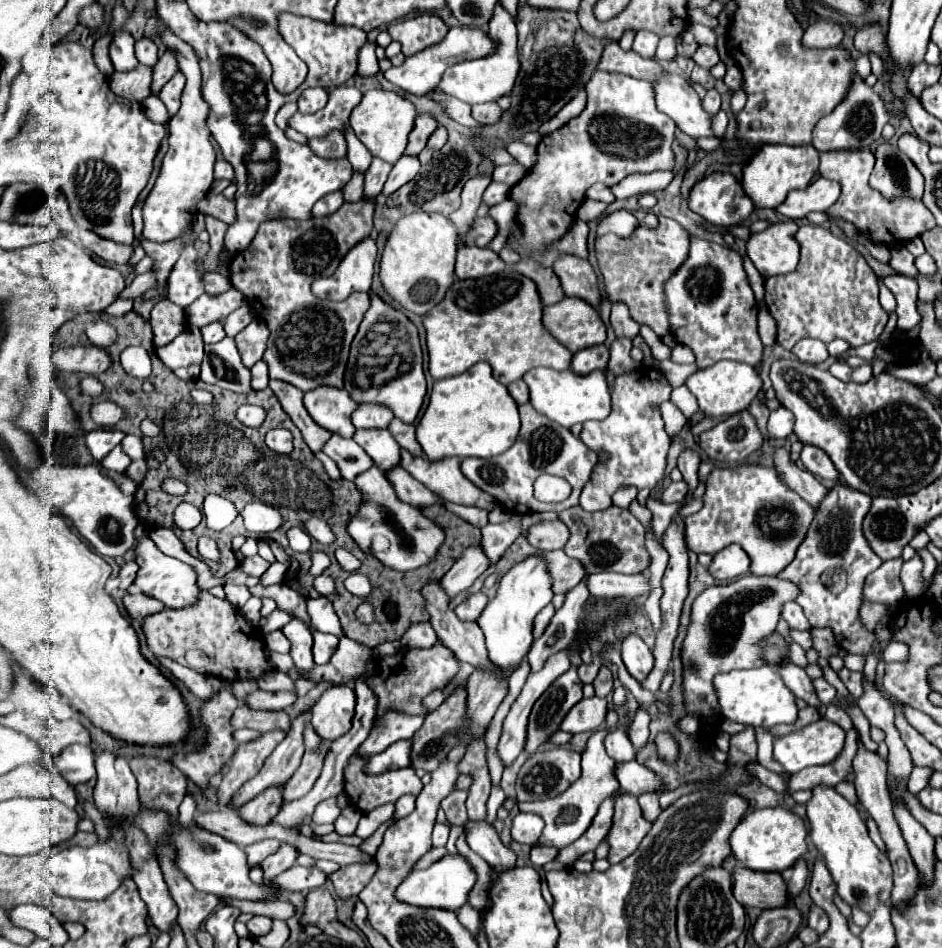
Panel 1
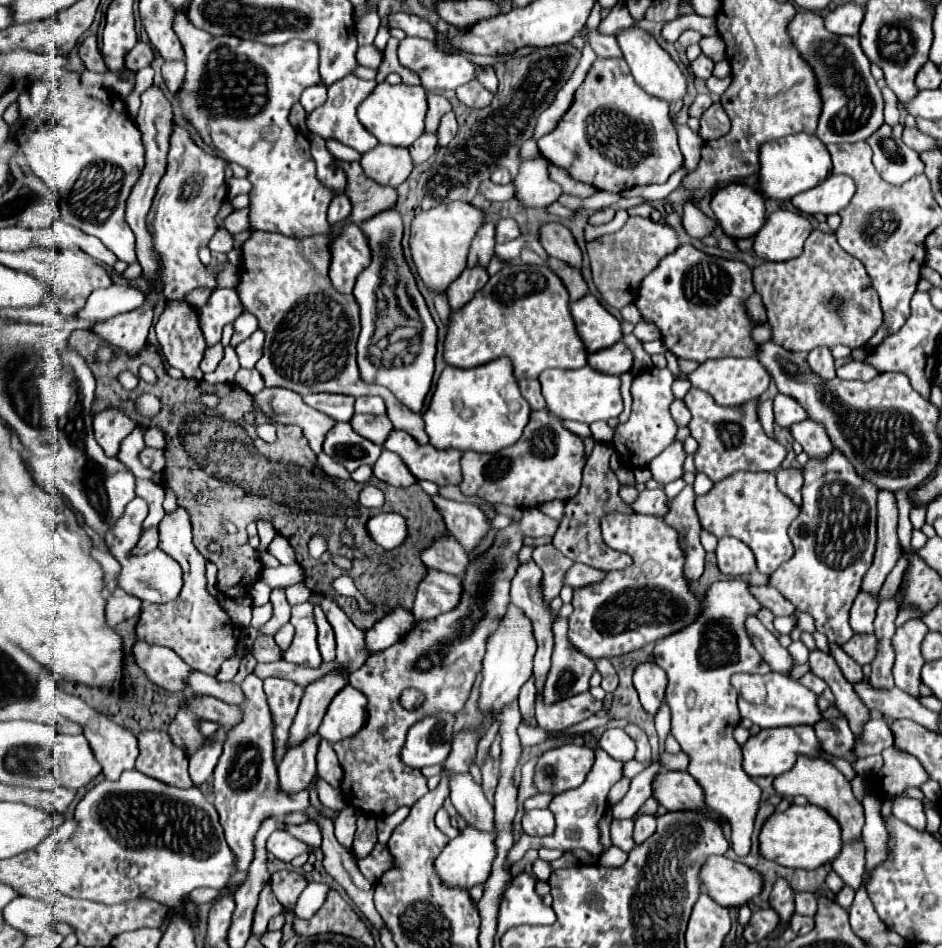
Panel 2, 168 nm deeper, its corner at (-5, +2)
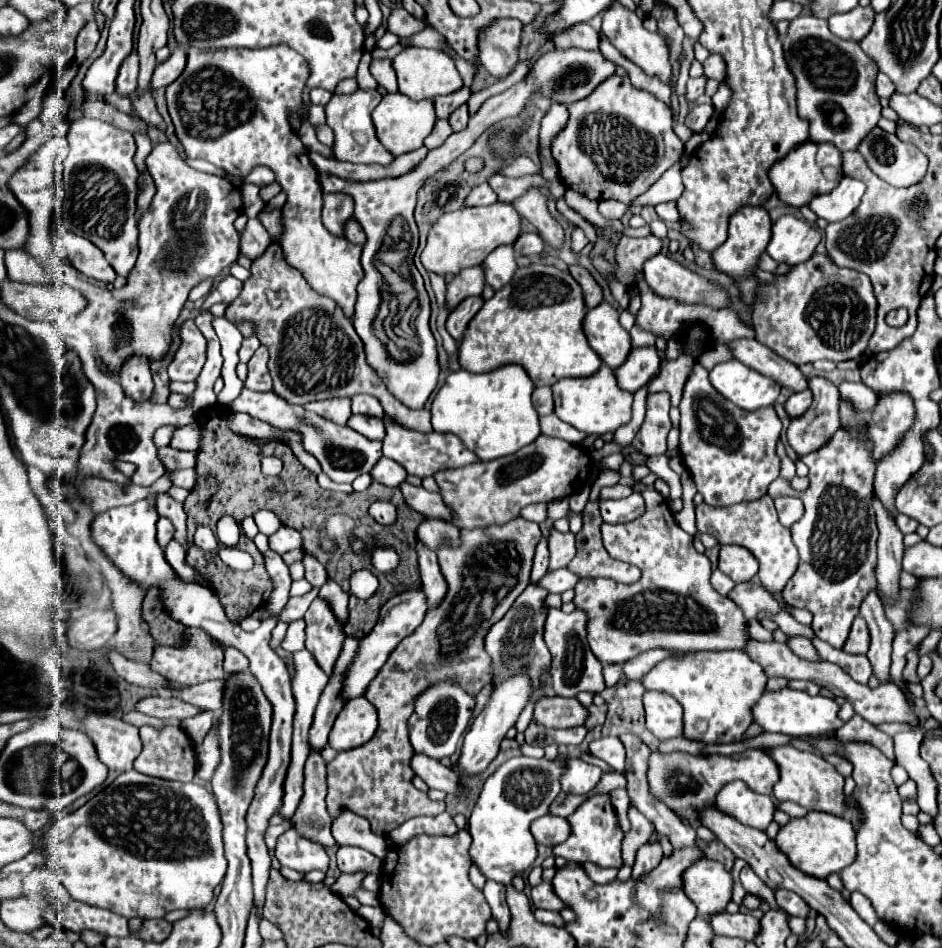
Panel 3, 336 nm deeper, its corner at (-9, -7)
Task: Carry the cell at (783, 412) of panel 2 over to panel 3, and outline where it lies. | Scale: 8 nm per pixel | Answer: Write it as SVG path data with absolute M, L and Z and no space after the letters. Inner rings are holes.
M806 389L806 391L802 391L802 393L792 393L792 395L788 397L788 401L784 403L784 409L786 409L788 417L794 419L794 417L804 415L806 409L810 407L810 403L812 403L812 393L810 393L810 389Z

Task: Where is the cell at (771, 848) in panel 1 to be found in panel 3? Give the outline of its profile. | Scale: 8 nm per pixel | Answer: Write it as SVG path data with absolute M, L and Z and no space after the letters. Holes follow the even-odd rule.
M810 811L800 819L790 819L776 835L776 847L790 863L806 875L826 879L830 873L840 873L856 859L856 833L844 817L834 817L820 811Z

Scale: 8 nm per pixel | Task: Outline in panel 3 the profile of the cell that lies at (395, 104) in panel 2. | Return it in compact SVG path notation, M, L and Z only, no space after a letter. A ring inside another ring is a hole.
M386 93L382 97L382 101L378 103L378 107L374 109L372 121L374 121L374 127L376 127L376 137L380 139L380 143L390 153L394 153L394 155L408 153L408 151L414 151L414 149L422 147L424 137L432 131L432 127L436 123L434 103L432 103L432 99L412 101L404 93Z

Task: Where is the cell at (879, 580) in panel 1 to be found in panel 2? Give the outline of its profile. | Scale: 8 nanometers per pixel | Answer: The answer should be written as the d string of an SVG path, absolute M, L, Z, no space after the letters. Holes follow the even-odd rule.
M860 592L854 600L854 606L850 610L850 628L854 634L872 634L874 632L874 616L876 616L878 600L874 596Z

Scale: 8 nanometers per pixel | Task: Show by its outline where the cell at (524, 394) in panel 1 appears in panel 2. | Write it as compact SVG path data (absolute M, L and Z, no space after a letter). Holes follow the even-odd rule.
M528 378L528 380L520 380L520 390L522 390L522 396L528 400L530 408L532 410L540 410L540 408L546 408L546 400L540 392L540 382L534 380L534 378Z

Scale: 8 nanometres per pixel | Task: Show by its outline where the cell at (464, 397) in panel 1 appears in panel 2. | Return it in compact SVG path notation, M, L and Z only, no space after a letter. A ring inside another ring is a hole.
M498 358L468 370L446 366L436 382L430 406L422 416L432 446L440 450L458 448L462 452L498 452L522 436L522 430L528 424L530 406L520 394L510 360ZM464 408L472 410L470 418L460 416Z

